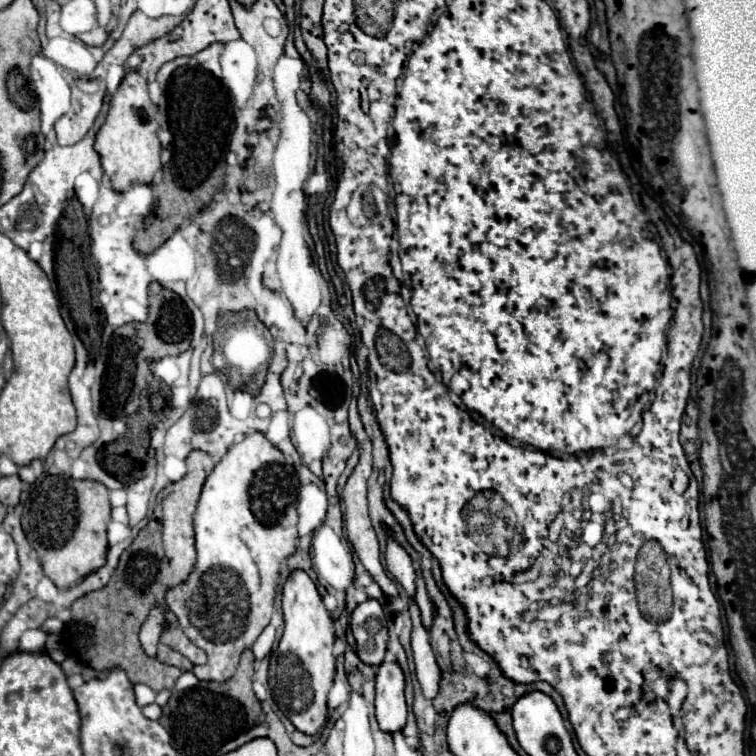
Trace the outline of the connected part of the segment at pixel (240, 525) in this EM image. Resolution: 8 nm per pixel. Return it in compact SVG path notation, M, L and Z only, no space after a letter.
M261 432L249 434L243 442L231 446L225 458L209 474L195 512L195 570L191 572L187 582L171 588L165 598L167 606L179 618L185 636L195 646L207 652L209 662L205 666L193 668L193 674L199 680L229 680L237 670L241 652L253 646L257 636L269 624L273 612L273 598L279 586L281 564L297 550L297 488L299 480L295 478L293 466L287 464L285 456Z

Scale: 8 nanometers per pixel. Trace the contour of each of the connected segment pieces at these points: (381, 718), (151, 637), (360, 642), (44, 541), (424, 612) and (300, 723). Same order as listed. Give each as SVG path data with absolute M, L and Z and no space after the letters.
M383 662L377 668L377 722L387 734L395 734L405 728L407 706L403 696L403 672L397 662Z
M153 608L147 622L141 626L141 632L139 632L139 640L141 640L141 646L145 648L145 652L149 656L155 656L155 646L159 642L159 628L163 624L163 614L159 608Z
M367 600L353 610L351 632L359 660L369 666L379 666L387 652L387 620L377 600Z
M45 476L45 478L37 480L37 482L31 486L29 500L27 500L25 506L23 506L23 532L25 532L25 536L27 536L27 540L29 540L29 544L31 544L31 546L35 548L35 552L39 554L41 564L43 564L43 570L45 570L45 576L51 578L53 584L55 584L57 588L71 588L71 586L77 584L81 578L85 578L87 574L99 570L99 568L105 564L105 556L107 556L107 524L109 527L113 521L111 518L111 505L109 498L111 491L116 490L109 490L108 488L105 488L103 484L93 482L93 480L73 480L73 478L69 478L69 476Z
M418 569L417 571L417 592L415 595L415 600L419 606L421 611L421 619L424 628L428 631L432 624L434 618L434 608L433 603L431 602L425 586L425 580L422 576L421 571Z
M295 570L283 586L282 613L285 614L285 632L269 664L269 686L275 704L291 724L299 732L313 736L327 722L327 694L335 676L335 636L331 632L331 616L313 580L303 570Z

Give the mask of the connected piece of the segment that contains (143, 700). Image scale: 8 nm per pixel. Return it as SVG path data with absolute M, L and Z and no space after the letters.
M135 684L135 694L139 706L147 706L155 700L155 690L151 690L147 684Z

